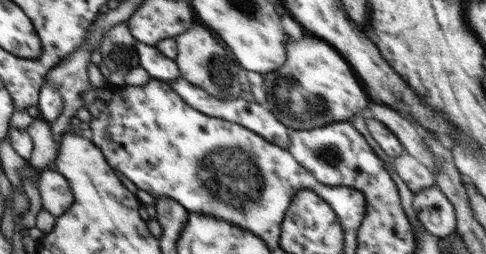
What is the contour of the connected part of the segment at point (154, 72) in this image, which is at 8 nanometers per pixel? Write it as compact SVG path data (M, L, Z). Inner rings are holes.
M136 40L136 49L140 66L152 79L169 82L181 77L177 63L159 52L156 46L149 46Z

